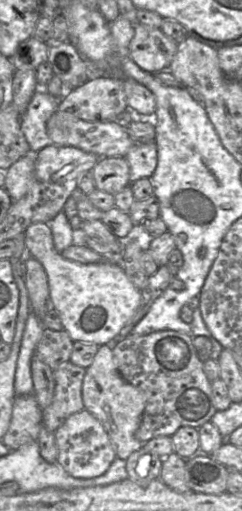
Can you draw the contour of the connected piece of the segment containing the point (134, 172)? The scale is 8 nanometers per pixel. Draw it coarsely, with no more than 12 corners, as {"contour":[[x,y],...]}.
{"contour":[[156,142],[135,143],[125,159],[131,183],[151,178]]}

